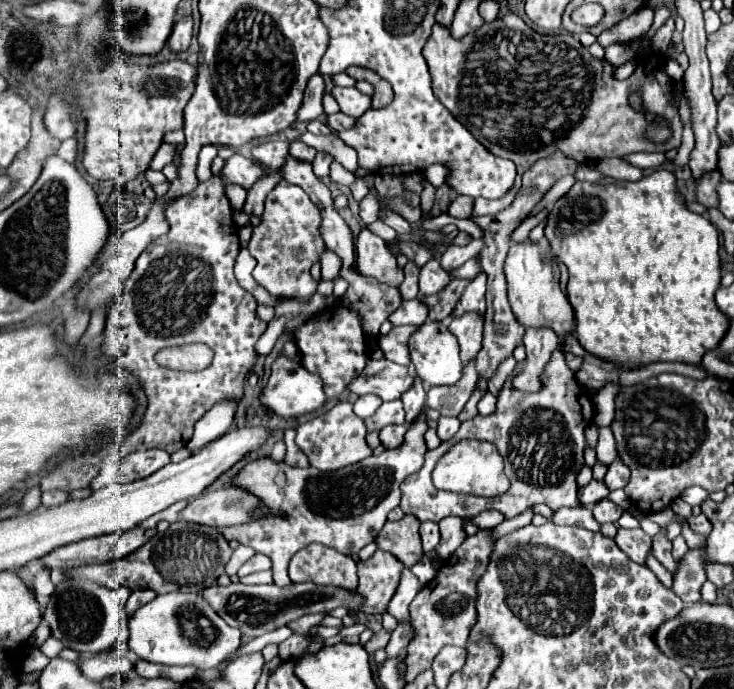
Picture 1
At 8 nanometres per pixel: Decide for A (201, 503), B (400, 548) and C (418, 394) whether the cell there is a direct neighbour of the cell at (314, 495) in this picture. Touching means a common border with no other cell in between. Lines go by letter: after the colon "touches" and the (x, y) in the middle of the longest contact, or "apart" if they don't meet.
A: touches (250, 511)
B: touches (379, 530)
C: touches (416, 417)

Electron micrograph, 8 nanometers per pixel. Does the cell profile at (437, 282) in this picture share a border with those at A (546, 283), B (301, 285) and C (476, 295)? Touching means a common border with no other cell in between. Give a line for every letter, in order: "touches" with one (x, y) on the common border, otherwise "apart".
A: apart
B: apart
C: apart

